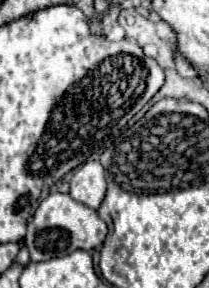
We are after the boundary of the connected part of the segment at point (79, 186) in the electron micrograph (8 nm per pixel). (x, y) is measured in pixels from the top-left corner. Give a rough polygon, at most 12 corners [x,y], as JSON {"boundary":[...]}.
{"boundary":[[86,161],[70,179],[70,197],[98,209],[106,177],[98,161]]}

